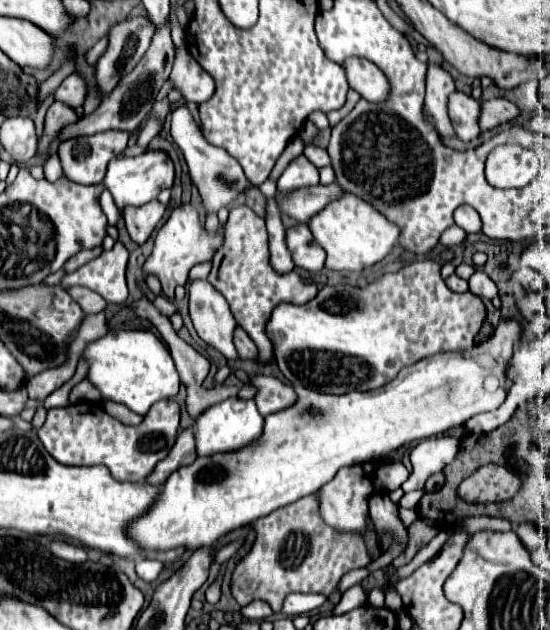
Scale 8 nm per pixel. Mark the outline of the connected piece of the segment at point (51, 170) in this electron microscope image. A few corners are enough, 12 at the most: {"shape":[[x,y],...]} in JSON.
{"shape":[[57,155],[45,161],[45,179],[55,183],[65,177]]}

